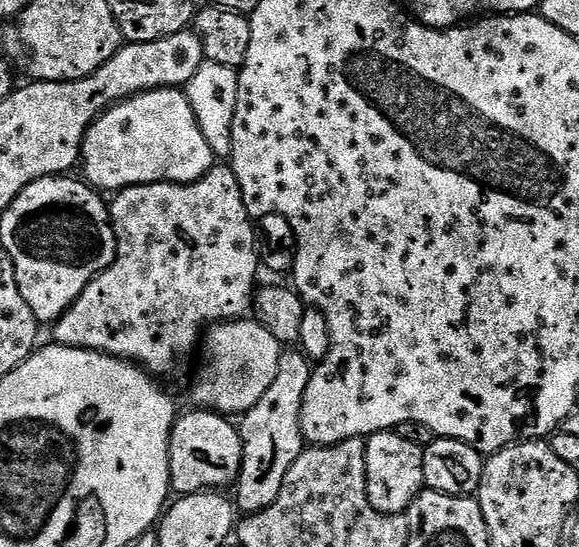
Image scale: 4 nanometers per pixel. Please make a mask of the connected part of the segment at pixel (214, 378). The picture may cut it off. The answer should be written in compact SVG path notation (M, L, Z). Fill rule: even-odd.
M240 319L238 321L224 321L216 323L206 330L205 349L207 345L207 358L203 361L203 370L199 373L199 378L195 381L195 401L196 406L207 411L214 411L224 415L242 415L258 403L261 395L269 391L269 383L277 379L277 363L281 346L279 340L265 326L260 325L255 319Z

